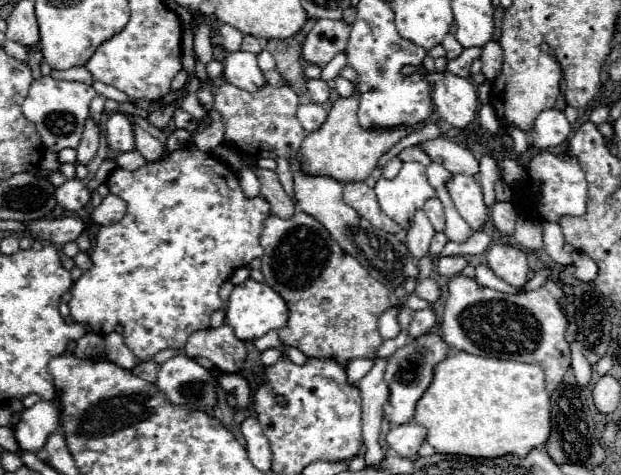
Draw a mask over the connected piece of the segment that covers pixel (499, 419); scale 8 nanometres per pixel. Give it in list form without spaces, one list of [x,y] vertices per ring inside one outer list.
[[[451,351],[441,363],[435,365],[433,381],[417,401],[413,419],[417,425],[427,429],[427,443],[439,453],[469,457],[495,457],[505,453],[527,455],[531,447],[541,447],[551,431],[551,403],[543,379],[545,375],[539,365]]]

